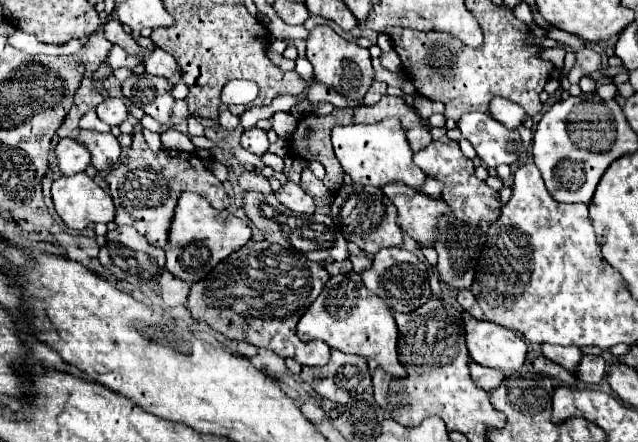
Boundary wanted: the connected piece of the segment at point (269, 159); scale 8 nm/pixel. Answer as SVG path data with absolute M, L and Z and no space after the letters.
M266 152L261 156L263 163L266 166L271 167L275 172L283 172L284 171L284 163L283 159L275 154Z

